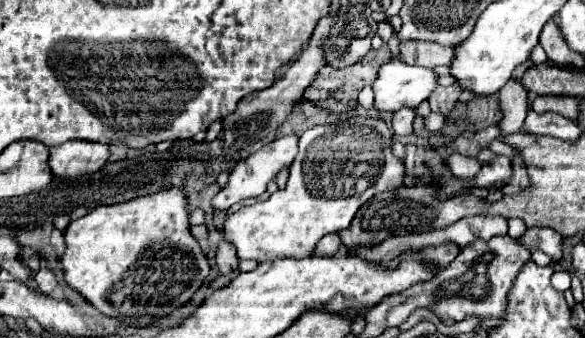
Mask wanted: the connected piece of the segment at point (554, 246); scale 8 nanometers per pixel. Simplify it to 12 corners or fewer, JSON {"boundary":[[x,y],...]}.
{"boundary":[[534,228],[524,244],[562,258],[562,236],[552,228]]}

